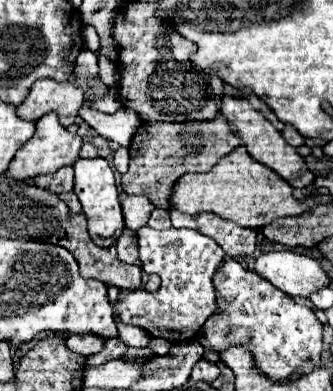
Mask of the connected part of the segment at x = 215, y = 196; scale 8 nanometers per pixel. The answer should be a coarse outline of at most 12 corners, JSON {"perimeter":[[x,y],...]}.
{"perimeter":[[243,146],[181,176],[169,208],[255,230],[297,216],[293,188]]}

